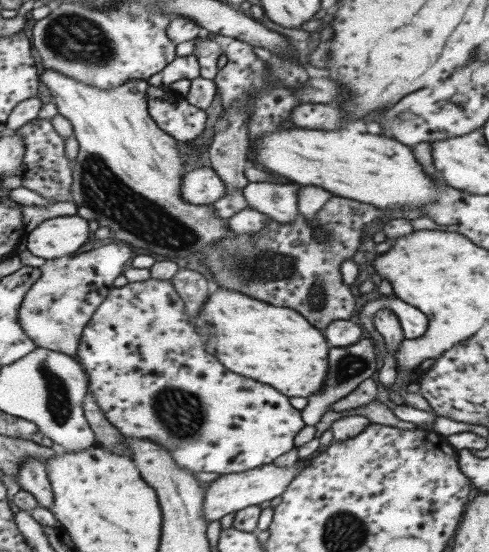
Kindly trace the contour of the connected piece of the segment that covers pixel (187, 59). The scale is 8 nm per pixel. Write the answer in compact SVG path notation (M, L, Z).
M179 56L168 63L160 72L148 77L147 83L167 89L172 82L180 79L192 80L199 76L199 64L196 56Z

